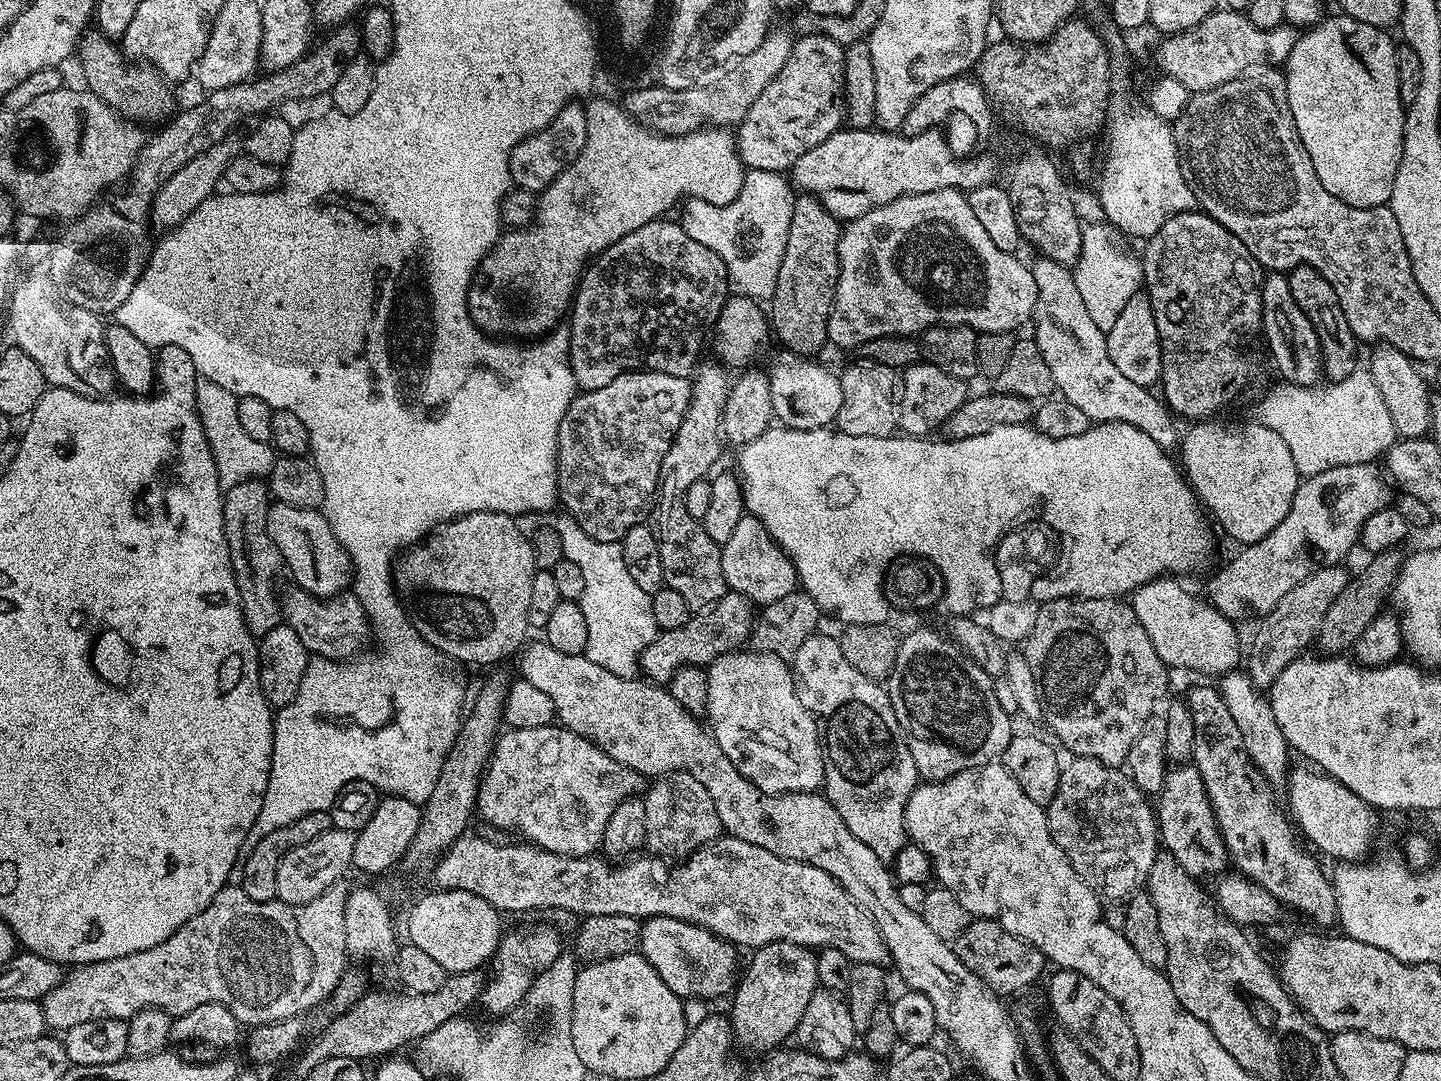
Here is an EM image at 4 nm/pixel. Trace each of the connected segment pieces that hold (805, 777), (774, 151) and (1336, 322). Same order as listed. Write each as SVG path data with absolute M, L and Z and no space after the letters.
M737 650L720 656L713 664L707 665L706 671L707 727L718 746L722 746L722 754L726 754L726 758L738 766L743 776L754 782L758 790L768 792L771 796L780 796L783 792L814 792L823 789L824 748L820 744L816 720L796 696L789 661L765 652Z
M826 35L793 39L790 58L778 70L778 78L758 94L754 106L735 129L736 149L745 169L787 173L818 142L839 132L846 116L844 107L845 45Z
M1299 264L1287 273L1287 277L1290 282L1290 294L1294 294L1294 299L1297 300L1298 306L1302 306L1306 318L1310 318L1314 334L1318 334L1323 375L1329 376L1327 379L1332 382L1346 378L1358 367L1358 341L1350 330L1350 322L1346 322L1346 314L1342 314L1342 306L1338 302L1338 294L1334 294L1334 286L1330 286L1330 282L1326 282L1326 278L1322 278L1322 274L1309 264Z

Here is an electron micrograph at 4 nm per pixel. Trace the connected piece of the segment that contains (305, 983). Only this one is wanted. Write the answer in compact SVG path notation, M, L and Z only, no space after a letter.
M341 882L330 886L309 904L287 904L277 899L254 902L240 887L225 886L206 910L174 930L166 942L122 958L73 967L62 983L44 996L45 1025L49 1029L67 1030L91 1020L127 1022L143 1008L160 1008L175 1018L194 1010L194 1006L207 1004L226 1006L244 1026L304 1016L315 1004L335 993L345 979L344 967L350 964L346 950L346 902L350 888L346 885Z

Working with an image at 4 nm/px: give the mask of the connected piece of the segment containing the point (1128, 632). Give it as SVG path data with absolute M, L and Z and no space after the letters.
M1120 598L1043 601L1034 630L1023 641L1022 651L1026 662L1030 662L1034 682L1038 682L1043 723L1048 723L1049 730L1072 751L1071 755L1094 758L1113 766L1123 765L1130 746L1134 746L1134 738L1146 726L1146 718L1157 711L1156 703L1168 688L1170 673L1135 617L1131 603Z

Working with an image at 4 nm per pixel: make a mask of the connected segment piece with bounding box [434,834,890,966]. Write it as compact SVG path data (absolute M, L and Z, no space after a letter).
M472 834L458 837L435 861L435 887L478 894L478 898L490 902L490 906L494 906L501 914L558 908L572 912L578 918L602 914L626 914L637 918L665 916L702 926L741 949L755 950L781 940L813 950L834 947L857 964L884 966L890 960L886 942L880 937L872 916L855 904L850 894L846 894L844 887L834 878L830 878L826 870L818 870L818 866L794 862L790 858L778 858L778 854L770 854L770 850L754 846L754 842L742 842L742 838L721 835L711 844L706 844L691 856L681 859L677 863L680 865L669 872L664 865L667 863L655 854L640 854L627 862L615 864L596 854L563 856L557 852L543 851L531 842L519 843L498 844L484 836Z

